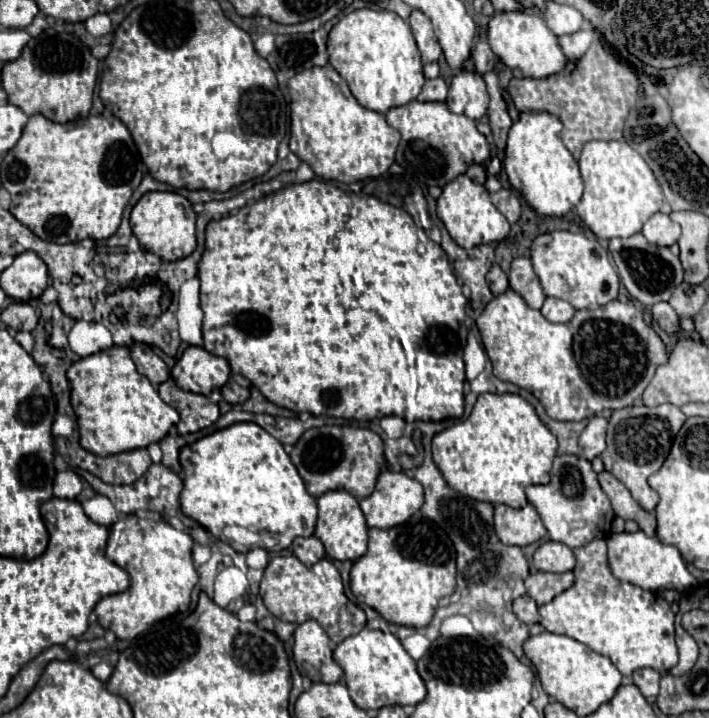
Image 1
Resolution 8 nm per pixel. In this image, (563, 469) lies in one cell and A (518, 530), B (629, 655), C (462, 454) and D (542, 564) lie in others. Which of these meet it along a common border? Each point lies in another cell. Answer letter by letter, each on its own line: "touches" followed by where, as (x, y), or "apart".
A: touches (540, 518)
B: touches (590, 541)
C: touches (540, 484)
D: touches (561, 542)

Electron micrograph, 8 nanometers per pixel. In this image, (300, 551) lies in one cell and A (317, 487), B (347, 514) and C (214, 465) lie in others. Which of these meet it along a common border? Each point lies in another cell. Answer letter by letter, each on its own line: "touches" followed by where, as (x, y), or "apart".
A: apart
B: touches (322, 544)
C: touches (300, 536)

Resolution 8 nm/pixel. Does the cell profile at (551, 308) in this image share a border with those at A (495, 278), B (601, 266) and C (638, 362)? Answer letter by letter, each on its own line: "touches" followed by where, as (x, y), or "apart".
A: apart
B: touches (563, 299)
C: touches (553, 321)

